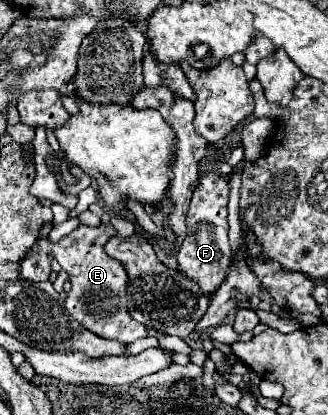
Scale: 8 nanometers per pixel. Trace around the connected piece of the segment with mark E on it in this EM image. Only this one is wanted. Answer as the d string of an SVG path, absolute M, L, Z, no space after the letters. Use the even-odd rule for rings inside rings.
M81 224L69 236L61 238L59 242L49 242L47 238L37 240L31 250L27 250L25 260L19 266L19 278L29 282L45 280L45 264L49 264L49 256L57 258L61 268L69 274L71 292L65 298L67 312L89 332L101 338L113 338L121 344L131 344L139 338L147 338L147 328L133 320L129 310L125 310L125 294L127 294L127 272L121 262L111 258L105 252L105 244L113 238L117 230L111 224L101 224L97 228ZM89 298L89 302L85 302Z

